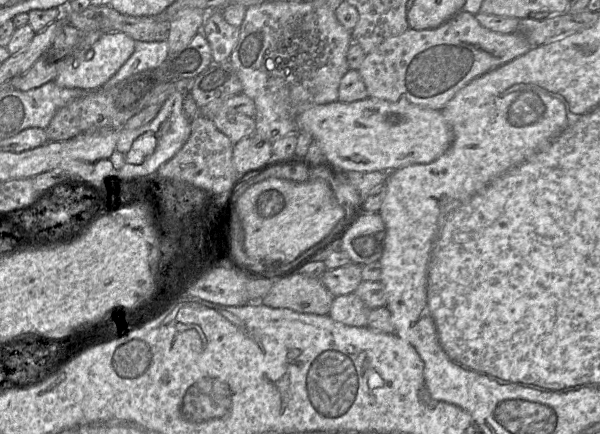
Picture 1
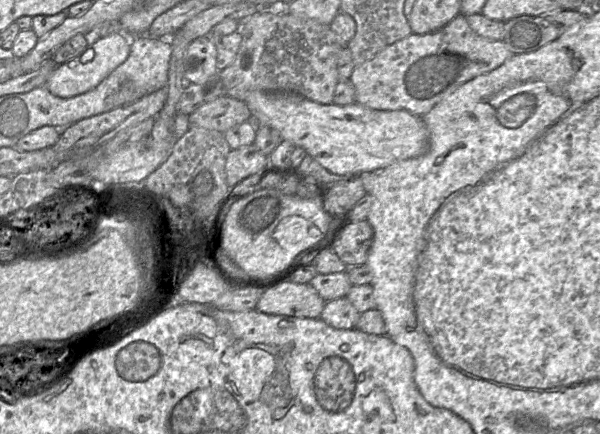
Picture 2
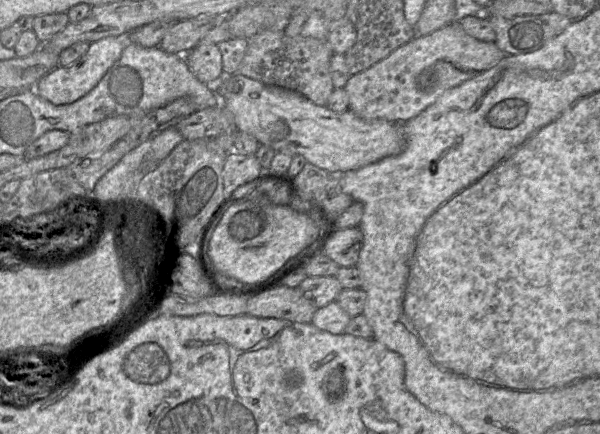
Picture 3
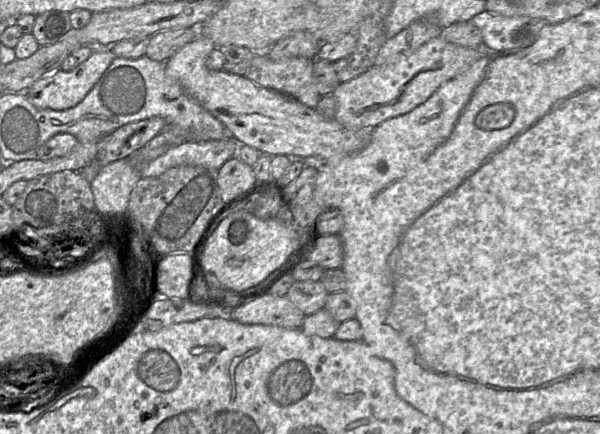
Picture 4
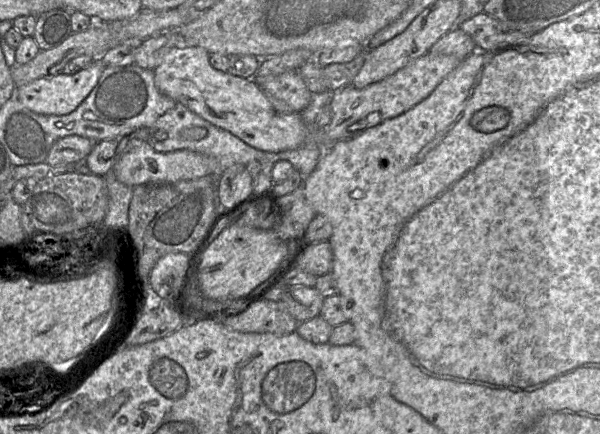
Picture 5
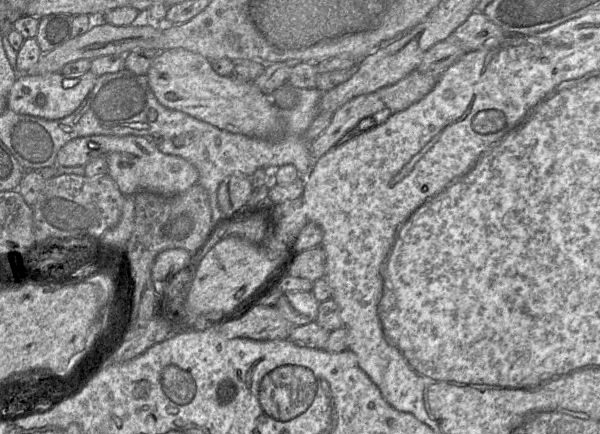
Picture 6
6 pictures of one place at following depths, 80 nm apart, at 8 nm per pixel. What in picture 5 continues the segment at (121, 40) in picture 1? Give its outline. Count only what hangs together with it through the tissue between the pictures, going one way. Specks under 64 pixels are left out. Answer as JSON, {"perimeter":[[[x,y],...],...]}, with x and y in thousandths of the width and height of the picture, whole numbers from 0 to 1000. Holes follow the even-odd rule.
{"perimeter":[[[167,134],[155,136],[155,143],[143,157],[125,171],[112,173],[97,168],[63,180],[47,194],[27,200],[25,224],[33,237],[62,263],[68,265],[110,265],[123,256],[137,233],[150,217],[160,198],[170,166],[175,159]]]}

